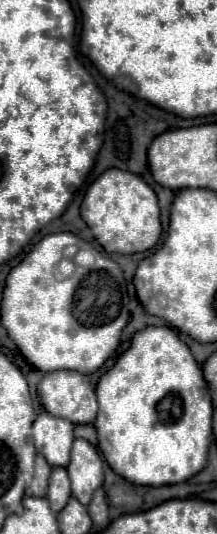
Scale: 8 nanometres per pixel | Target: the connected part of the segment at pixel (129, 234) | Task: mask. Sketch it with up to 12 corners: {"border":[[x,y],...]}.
{"border":[[107,169],[81,217],[107,253],[141,253],[161,237],[155,191]]}

